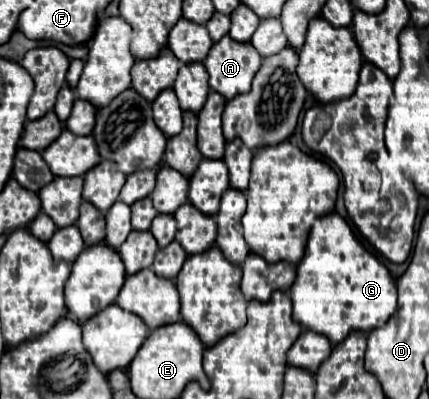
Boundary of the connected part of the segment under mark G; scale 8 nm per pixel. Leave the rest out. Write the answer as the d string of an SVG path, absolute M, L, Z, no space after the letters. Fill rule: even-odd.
M338 213L316 219L306 245L306 255L298 263L296 273L296 281L290 289L294 321L310 331L326 335L332 345L340 343L350 331L368 333L382 327L398 309L396 283L390 271L362 247L350 225Z

